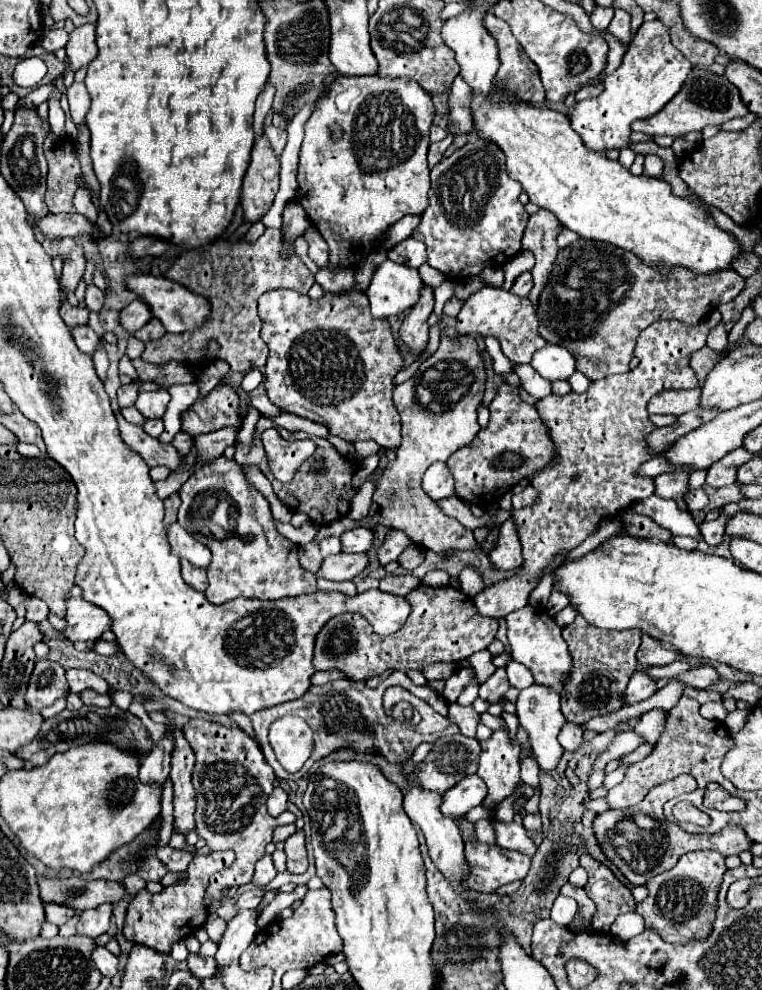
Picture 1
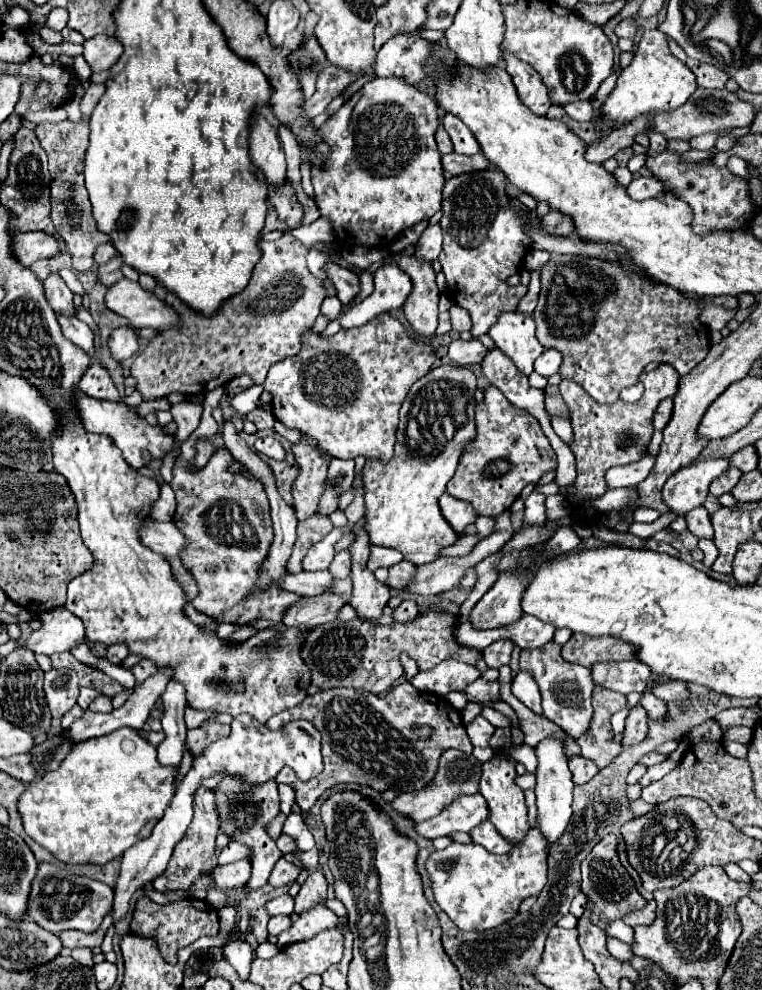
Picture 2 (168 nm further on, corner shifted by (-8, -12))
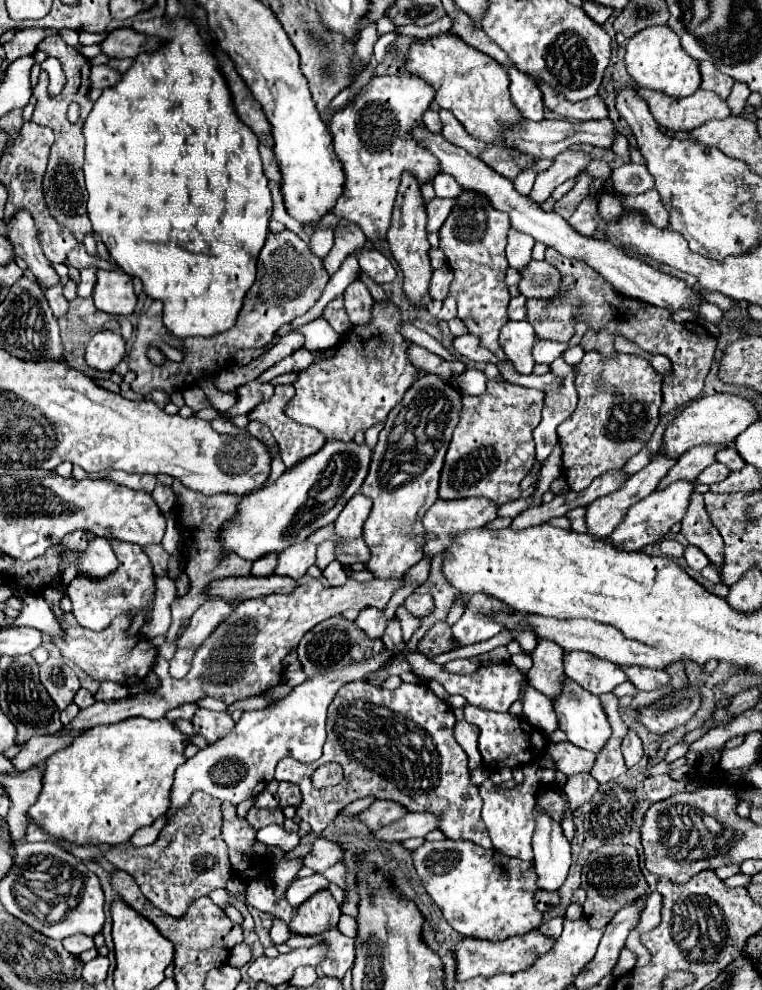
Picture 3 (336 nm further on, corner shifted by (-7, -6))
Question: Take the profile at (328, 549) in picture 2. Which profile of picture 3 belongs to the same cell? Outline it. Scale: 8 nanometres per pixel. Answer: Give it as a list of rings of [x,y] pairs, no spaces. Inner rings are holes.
[[[306,540],[302,544],[294,544],[294,546],[286,548],[286,552],[278,554],[278,564],[274,568],[274,574],[300,580],[314,562],[316,562],[316,544]]]

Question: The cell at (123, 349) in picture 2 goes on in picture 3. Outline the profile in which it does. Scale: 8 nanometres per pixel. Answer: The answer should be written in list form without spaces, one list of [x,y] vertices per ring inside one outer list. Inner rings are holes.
[[[100,330],[92,336],[90,344],[86,346],[84,358],[86,364],[98,372],[112,372],[116,364],[122,360],[126,350],[126,342],[118,332]]]

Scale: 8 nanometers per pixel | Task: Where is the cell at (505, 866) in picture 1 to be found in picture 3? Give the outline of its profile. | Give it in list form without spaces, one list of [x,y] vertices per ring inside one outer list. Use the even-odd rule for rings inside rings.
[[[442,840],[442,842],[424,842],[420,848],[412,854],[414,868],[418,872],[418,878],[430,898],[436,902],[436,906],[442,910],[442,916],[446,922],[462,936],[500,942],[512,936],[528,934],[536,930],[542,924],[542,912],[534,908],[534,864],[532,862],[520,862],[508,856],[502,856],[494,850],[478,848],[470,842],[454,842],[454,840]]]

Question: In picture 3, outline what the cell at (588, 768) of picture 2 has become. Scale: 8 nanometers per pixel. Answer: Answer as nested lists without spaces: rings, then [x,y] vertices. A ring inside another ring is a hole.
[[[574,774],[574,776],[568,776],[564,792],[568,796],[570,812],[576,812],[582,804],[590,802],[596,790],[598,790],[598,782],[594,780],[592,774]]]

